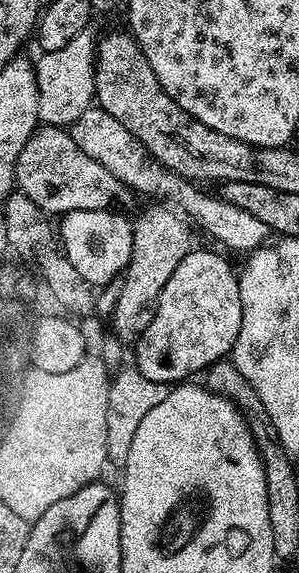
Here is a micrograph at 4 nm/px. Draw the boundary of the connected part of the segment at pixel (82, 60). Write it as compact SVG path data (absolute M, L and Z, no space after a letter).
M84 32L73 36L65 48L40 53L35 62L37 76L37 112L45 126L70 128L86 109L95 102L95 47L96 35Z

